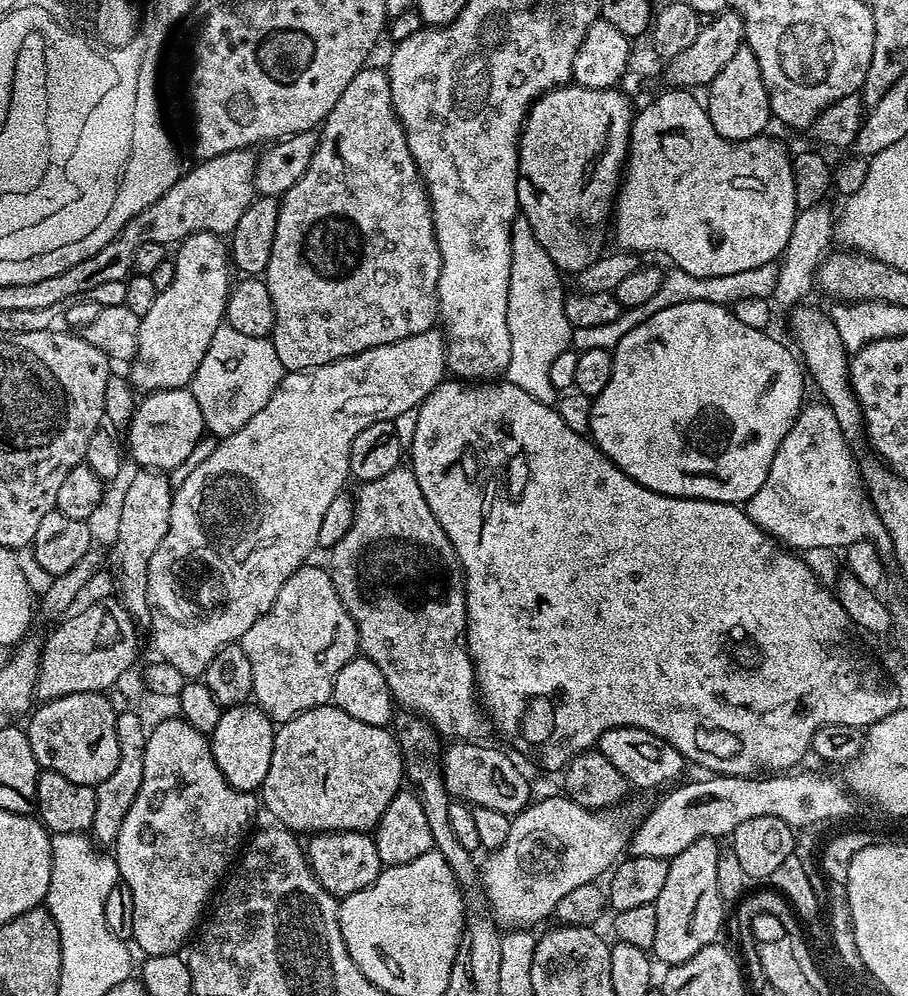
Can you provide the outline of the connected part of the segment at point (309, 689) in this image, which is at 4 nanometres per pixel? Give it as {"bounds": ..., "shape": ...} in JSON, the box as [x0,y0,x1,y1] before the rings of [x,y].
{"bounds":[238,566,360,722],"shape":[[[305,566],[286,578],[270,610],[262,614],[238,642],[246,650],[246,658],[250,658],[250,671],[254,673],[252,694],[256,707],[261,708],[272,721],[283,722],[331,701],[334,678],[338,670],[342,670],[342,666],[346,666],[346,662],[357,655],[360,639],[356,633],[356,623],[338,598],[331,571],[327,567]]]}

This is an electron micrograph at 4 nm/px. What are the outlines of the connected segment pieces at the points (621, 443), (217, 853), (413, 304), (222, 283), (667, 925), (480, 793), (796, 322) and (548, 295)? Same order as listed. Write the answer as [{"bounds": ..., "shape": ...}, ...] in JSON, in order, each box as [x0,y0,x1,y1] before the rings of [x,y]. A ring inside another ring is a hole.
[{"bounds":[587,302,806,504],"shape":[[[682,302],[680,306],[666,306],[666,310],[658,310],[658,314],[646,318],[643,324],[634,326],[634,330],[630,330],[630,334],[626,334],[622,342],[618,342],[616,347],[611,349],[610,382],[606,382],[606,390],[602,390],[602,394],[598,394],[591,401],[587,431],[592,443],[610,458],[610,462],[614,462],[614,466],[618,466],[627,476],[634,478],[634,482],[658,494],[684,496],[688,500],[713,500],[723,504],[748,501],[766,481],[775,451],[782,444],[787,431],[794,426],[801,408],[806,404],[806,372],[797,353],[791,347],[788,349],[782,341],[775,340],[770,333],[739,320],[732,312],[735,311],[731,307],[714,302]]]},{"bounds":[114,718,258,957],"shape":[[[183,718],[175,719],[164,720],[156,729],[151,729],[148,732],[148,741],[146,742],[146,750],[144,751],[144,765],[142,766],[142,786],[138,786],[138,798],[134,798],[134,806],[130,806],[126,818],[122,821],[122,830],[118,830],[118,838],[114,845],[114,857],[116,859],[117,869],[120,872],[120,880],[130,890],[130,898],[134,898],[132,940],[134,944],[137,944],[144,951],[143,955],[145,957],[176,954],[185,947],[186,941],[197,931],[198,925],[201,923],[202,917],[205,915],[214,893],[221,887],[222,881],[225,879],[234,857],[241,851],[242,845],[246,840],[246,833],[249,831],[248,823],[251,822],[252,815],[256,812],[256,804],[258,808],[258,800],[253,793],[239,792],[234,786],[230,786],[230,782],[224,777],[222,770],[218,770],[218,762],[214,762],[214,754],[212,753],[212,745],[209,737],[203,732],[194,730],[194,726],[190,726]]]},{"bounds":[262,66,440,373],"shape":[[[365,66],[358,74],[354,74],[354,78],[350,78],[350,86],[342,90],[342,98],[334,102],[334,110],[330,110],[328,119],[319,129],[320,141],[314,158],[310,158],[310,166],[306,166],[306,174],[302,174],[302,178],[298,178],[298,182],[294,182],[294,186],[290,186],[290,190],[279,201],[278,220],[274,226],[274,246],[270,246],[270,262],[262,273],[262,279],[274,302],[274,326],[270,342],[274,350],[278,350],[278,362],[282,362],[285,373],[305,372],[347,356],[357,356],[374,346],[386,346],[390,342],[422,334],[429,331],[438,320],[436,286],[440,273],[440,251],[432,225],[432,208],[428,204],[424,181],[421,180],[420,172],[416,169],[416,163],[408,149],[404,127],[392,109],[387,71],[383,67],[372,67]]]},{"bounds":[126,232,230,394],"shape":[[[196,232],[181,240],[176,250],[174,280],[166,290],[156,293],[154,306],[150,306],[150,310],[140,317],[136,354],[130,364],[132,369],[126,372],[128,383],[140,394],[161,392],[167,388],[188,388],[202,358],[206,358],[206,350],[210,350],[214,334],[225,323],[224,311],[230,287],[230,252],[225,241],[214,233]]]},{"bounds":[650,837,726,966],"shape":[[[713,837],[698,838],[698,842],[690,842],[682,854],[673,856],[668,861],[666,886],[662,886],[662,894],[656,899],[656,913],[658,914],[658,931],[654,933],[654,942],[650,949],[651,955],[664,966],[681,964],[686,958],[694,958],[698,950],[717,943],[721,939],[720,927],[724,924],[724,908],[726,901],[718,890],[718,854],[721,845]]]},{"bounds":[442,742,533,818],"shape":[[[452,742],[449,748],[447,745],[443,749],[442,771],[446,790],[449,796],[459,797],[469,805],[498,810],[511,818],[528,807],[533,799],[532,788],[523,770],[506,753],[480,743],[484,742]]]},{"bounds":[791,306,865,442],"shape":[[[796,306],[791,309],[792,332],[796,335],[795,347],[802,357],[803,367],[807,375],[816,383],[816,388],[821,392],[822,400],[832,408],[834,418],[845,439],[855,442],[865,435],[864,411],[860,409],[858,398],[852,389],[852,381],[848,378],[850,367],[850,354],[842,346],[842,338],[838,338],[838,330],[834,326],[831,315],[827,311],[819,312],[816,308]]]},{"bounds":[506,215,573,405],"shape":[[[517,215],[510,238],[510,290],[506,302],[506,322],[510,330],[510,366],[507,383],[526,390],[530,398],[555,405],[558,390],[550,382],[550,365],[558,354],[569,351],[573,326],[564,310],[565,290],[560,289],[562,273],[538,242],[530,222]]]}]

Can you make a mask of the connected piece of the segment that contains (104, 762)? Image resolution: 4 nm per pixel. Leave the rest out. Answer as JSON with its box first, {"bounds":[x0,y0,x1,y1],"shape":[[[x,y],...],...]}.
{"bounds":[27,692,120,786],"shape":[[[104,692],[66,694],[57,700],[43,701],[40,709],[37,707],[27,717],[30,750],[34,750],[34,758],[41,769],[62,774],[62,778],[70,778],[70,782],[93,786],[114,774],[120,757],[116,729],[118,712],[112,709],[106,697]]]}

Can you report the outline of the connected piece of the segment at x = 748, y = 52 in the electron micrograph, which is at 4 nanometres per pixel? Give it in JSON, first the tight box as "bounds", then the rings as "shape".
{"bounds":[707,48,772,141],"shape":[[[740,48],[738,54],[734,54],[734,58],[730,58],[730,62],[726,62],[726,66],[722,66],[722,70],[714,77],[712,83],[707,85],[707,92],[708,117],[714,130],[718,130],[722,138],[730,141],[749,140],[767,129],[764,127],[767,126],[768,120],[770,121],[772,107],[768,101],[768,91],[762,82],[758,58],[751,48]]]}

